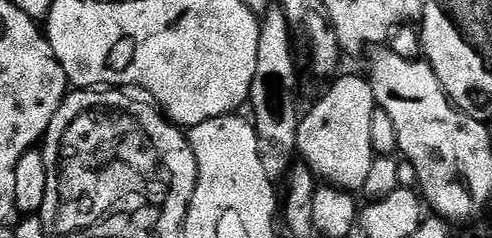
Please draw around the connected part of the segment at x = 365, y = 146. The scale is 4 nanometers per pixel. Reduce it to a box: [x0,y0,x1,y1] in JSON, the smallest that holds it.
[297,76,376,191]

